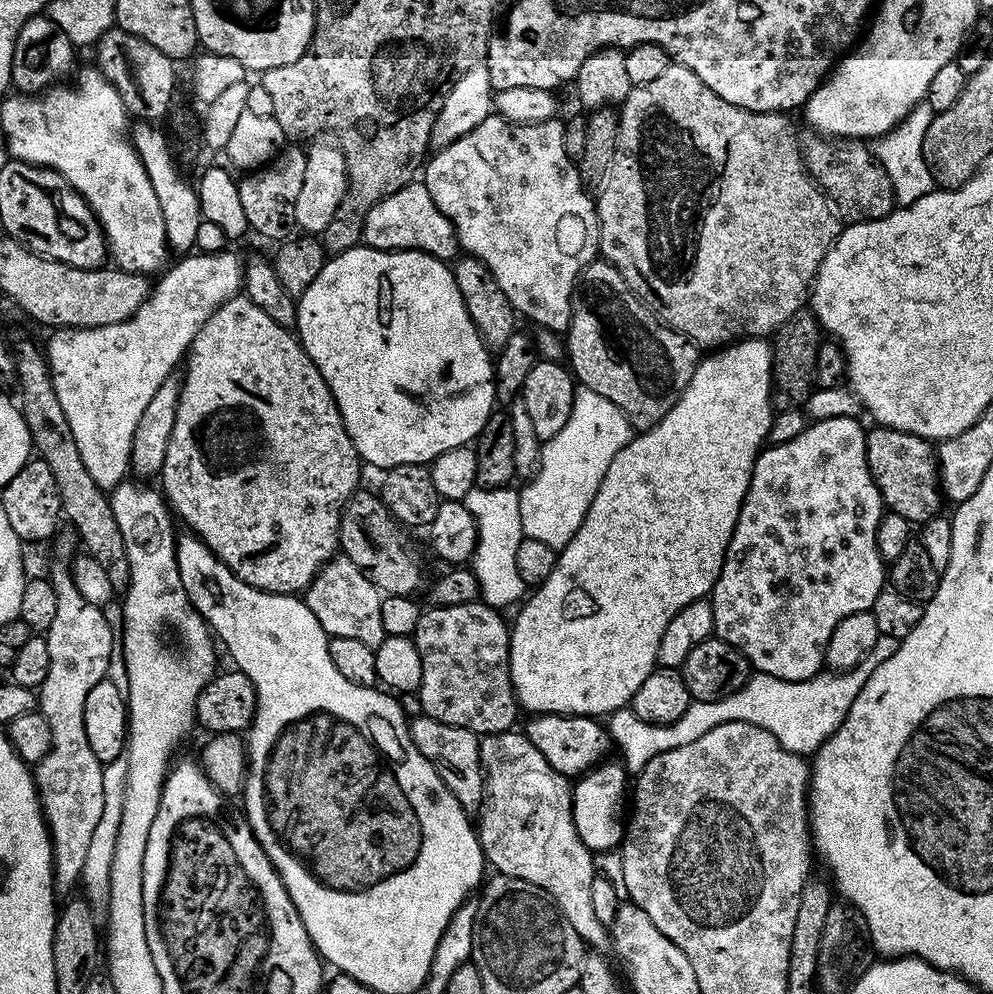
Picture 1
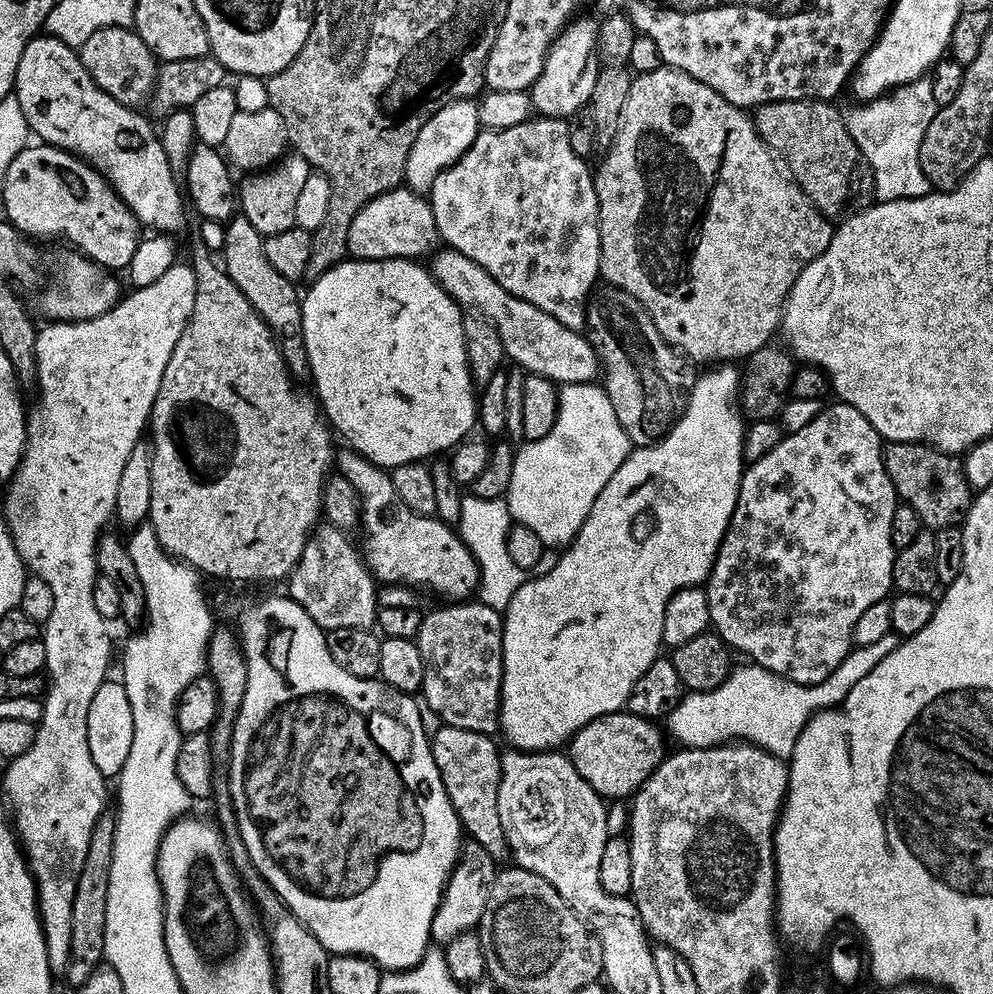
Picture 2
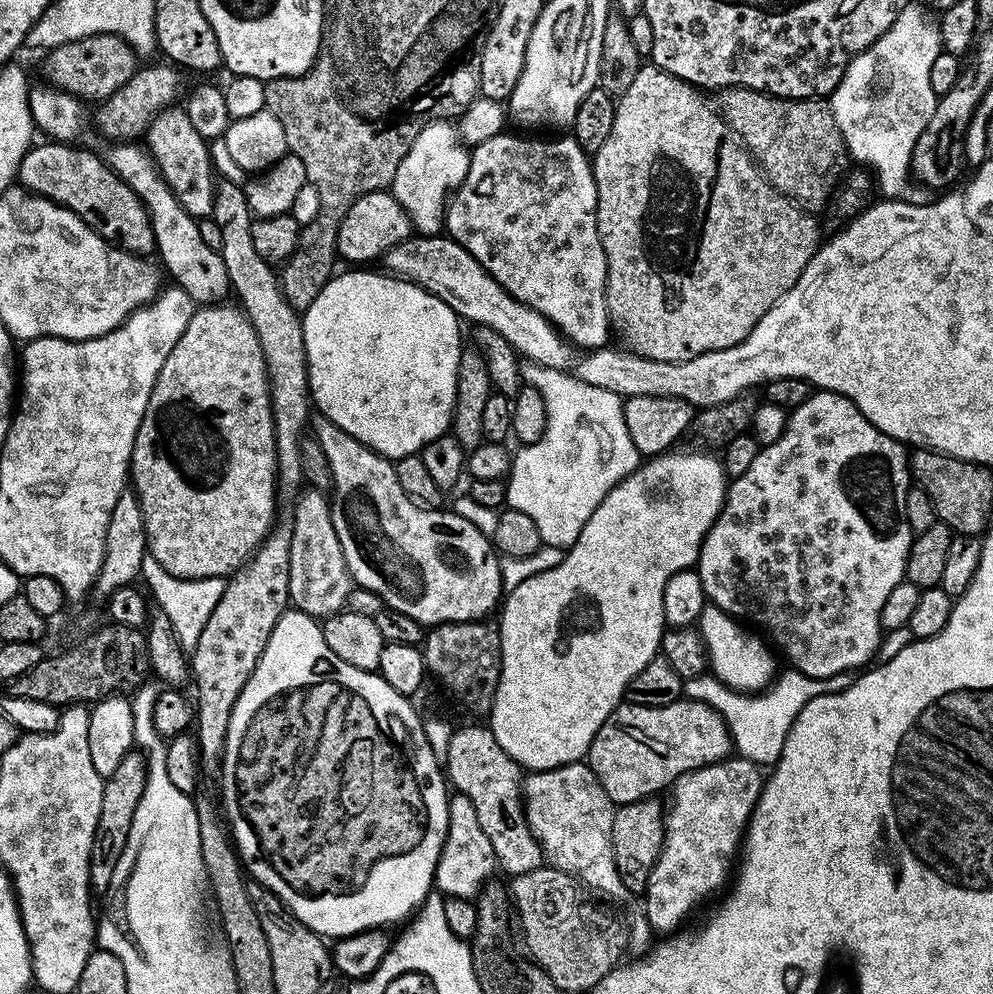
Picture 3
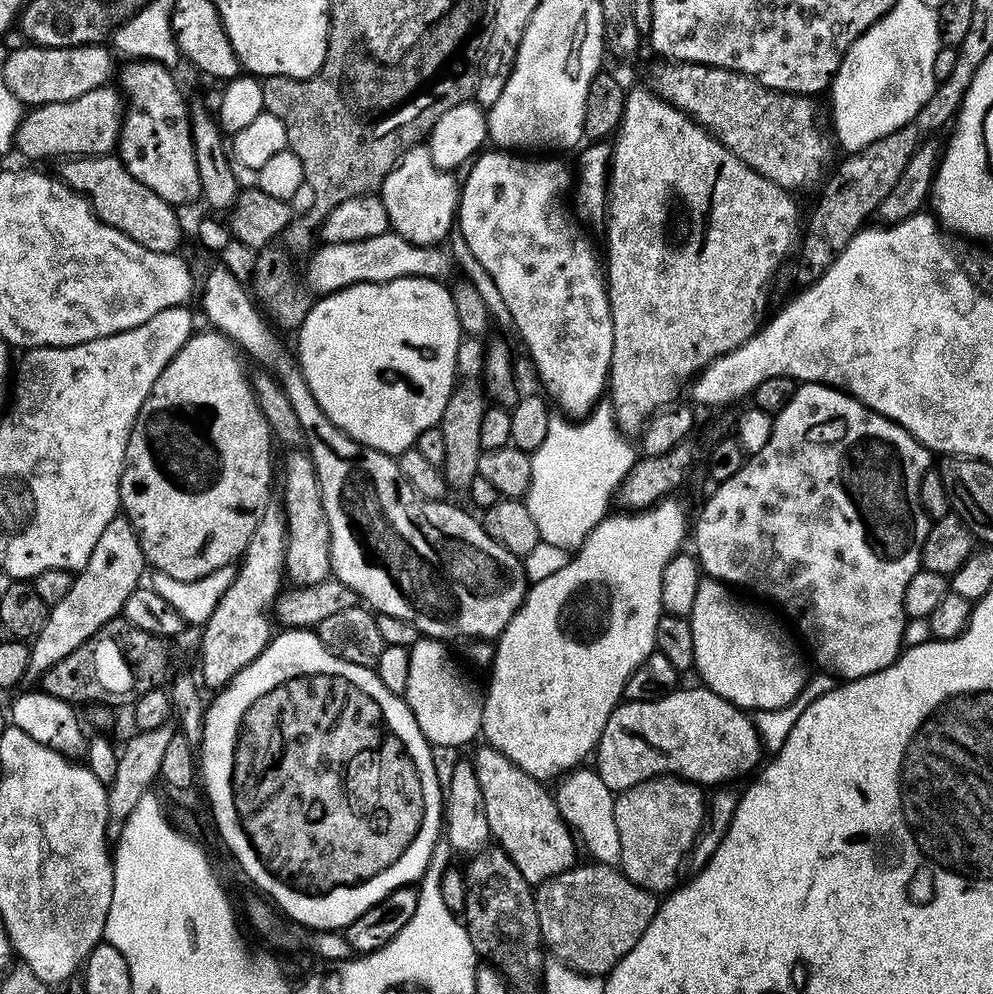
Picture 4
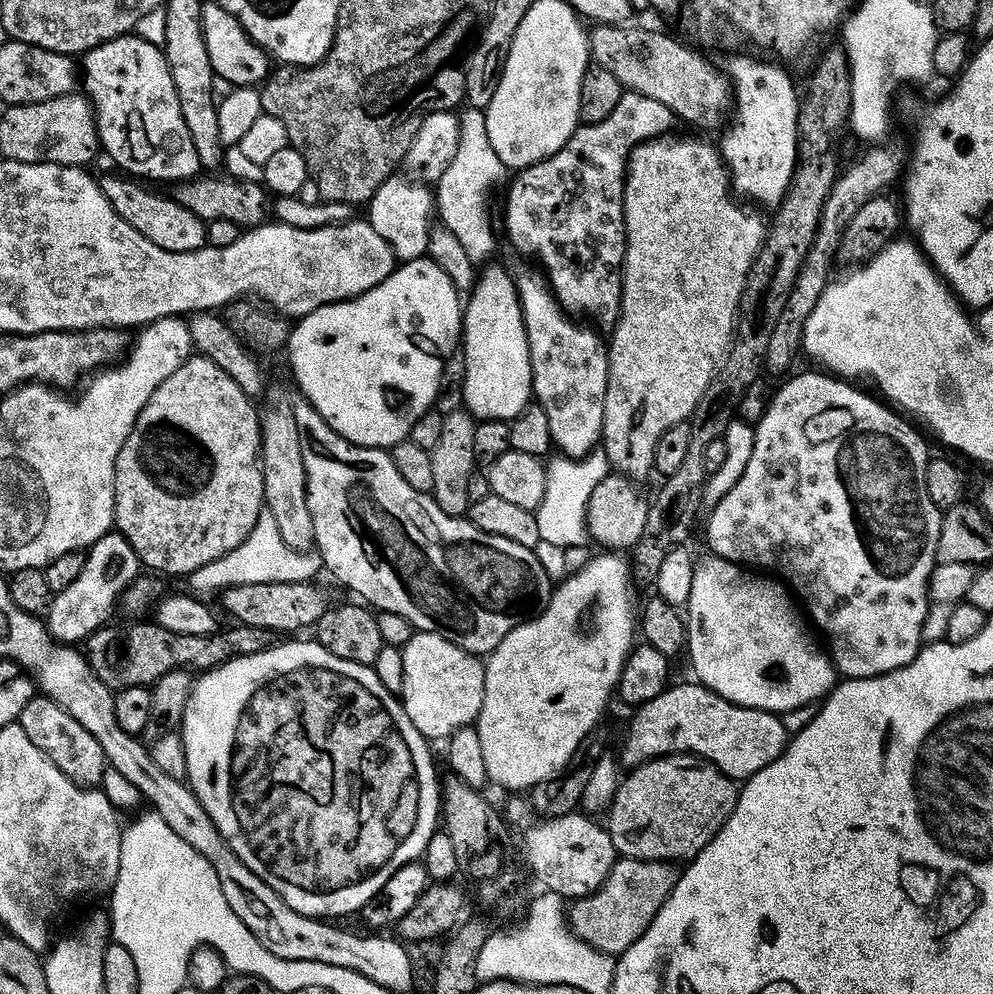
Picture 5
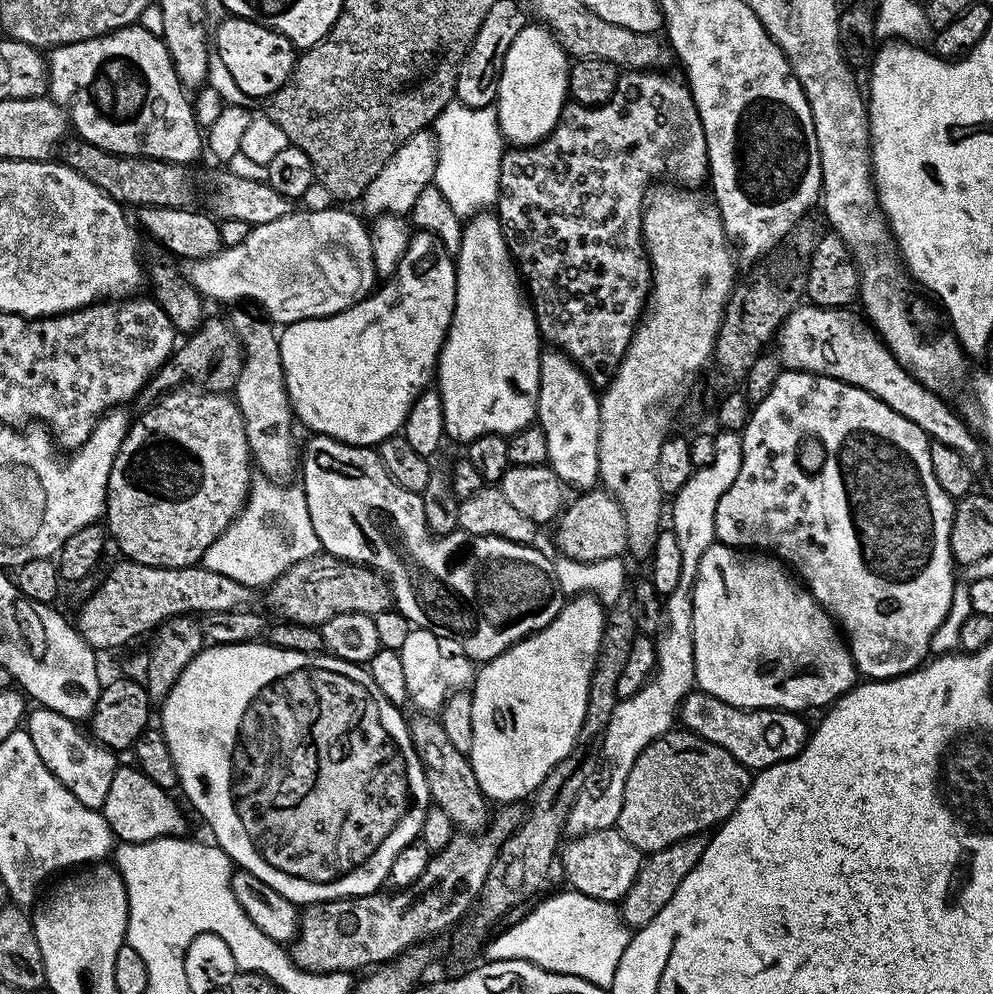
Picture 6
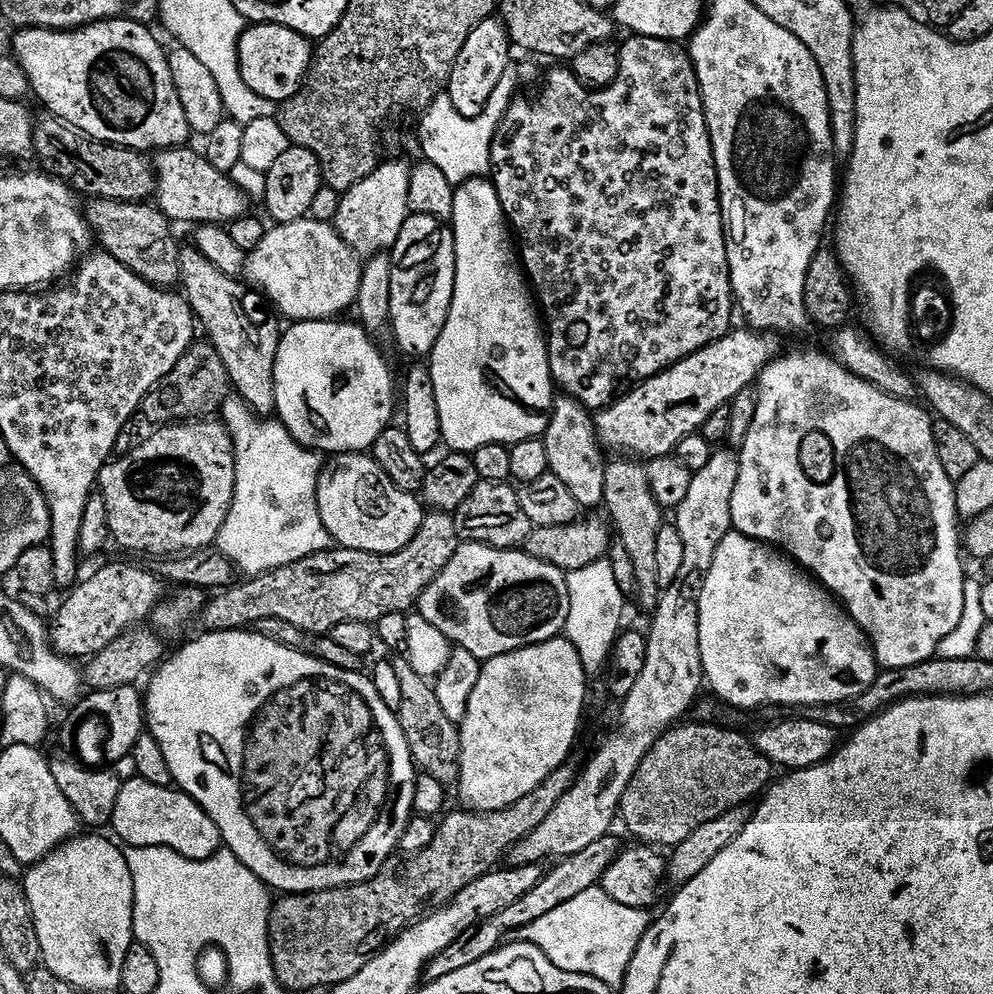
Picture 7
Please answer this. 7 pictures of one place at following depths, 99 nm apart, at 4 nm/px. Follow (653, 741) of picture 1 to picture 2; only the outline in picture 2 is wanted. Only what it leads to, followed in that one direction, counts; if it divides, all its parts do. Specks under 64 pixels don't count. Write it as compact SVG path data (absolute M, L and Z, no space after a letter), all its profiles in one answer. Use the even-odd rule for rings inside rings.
M891 631L882 638L878 638L878 642L870 642L870 646L853 647L847 658L830 672L828 677L817 684L790 682L785 676L774 674L754 663L744 662L741 668L740 665L733 667L732 673L724 679L722 686L718 686L714 690L688 692L684 695L678 702L678 706L674 706L674 710L666 717L669 732L667 735L669 737L672 735L677 740L677 745L686 748L712 748L716 744L729 742L756 744L780 760L787 761L794 750L794 742L798 742L798 734L802 734L806 722L810 722L813 714L819 712L821 708L835 708L836 705L842 703L846 694L850 694L850 690L854 690L855 684L862 682L862 678L866 678L866 674L870 674L870 670L874 670L874 666L878 666L878 662L882 662L882 658L886 658L886 654L894 651L900 645L900 641L901 637Z

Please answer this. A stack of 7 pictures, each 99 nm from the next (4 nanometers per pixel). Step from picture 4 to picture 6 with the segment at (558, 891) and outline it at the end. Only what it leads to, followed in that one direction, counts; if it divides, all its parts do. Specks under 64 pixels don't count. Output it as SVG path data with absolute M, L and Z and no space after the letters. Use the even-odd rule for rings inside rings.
M704 834L682 838L662 850L651 853L641 863L638 878L634 878L634 886L630 886L630 890L624 895L618 908L629 929L645 928L656 917L658 910L662 910L662 906L666 906L666 902L670 902L670 898L674 898L674 890L678 890L678 886L682 886L682 878L686 878L686 874L690 874L690 870L694 870L694 866L698 866L708 841L709 837Z

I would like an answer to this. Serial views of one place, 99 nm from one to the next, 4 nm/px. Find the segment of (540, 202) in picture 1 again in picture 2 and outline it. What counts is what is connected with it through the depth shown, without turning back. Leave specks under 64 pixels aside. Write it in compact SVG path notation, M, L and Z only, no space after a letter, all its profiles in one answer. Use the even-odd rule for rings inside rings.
M537 115L518 126L481 131L457 163L438 174L430 193L434 222L447 247L466 254L498 286L546 310L550 318L558 318L575 332L585 331L588 297L600 276L600 215L594 172L588 163L570 150L567 119Z

